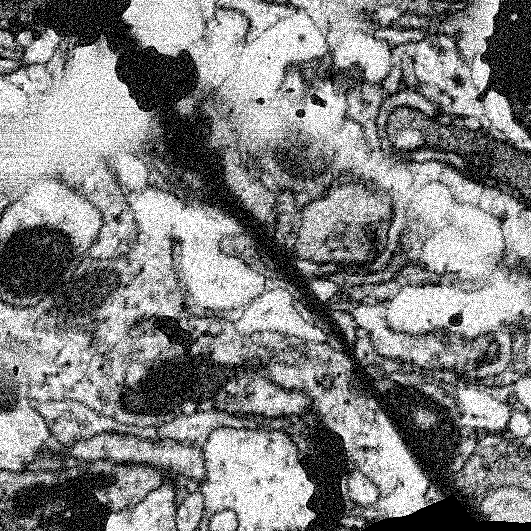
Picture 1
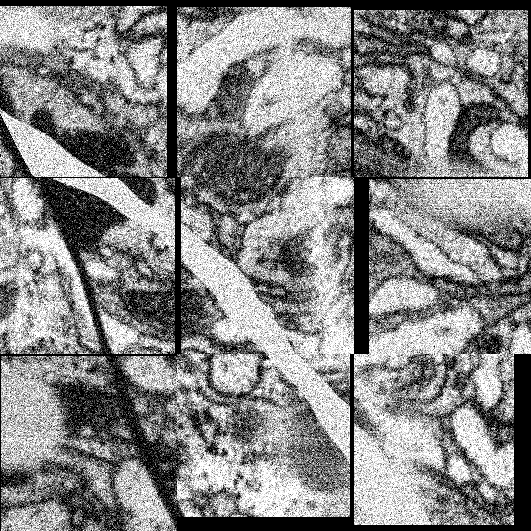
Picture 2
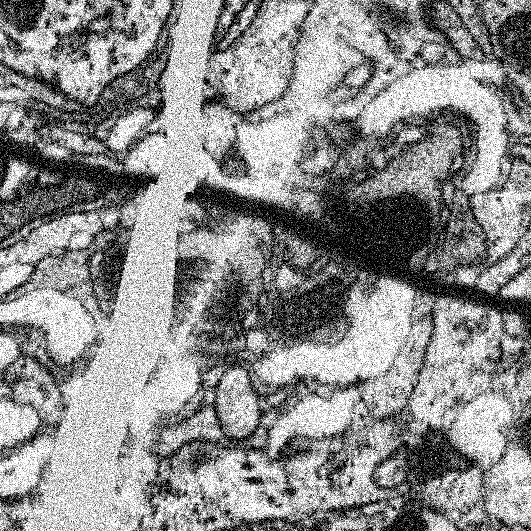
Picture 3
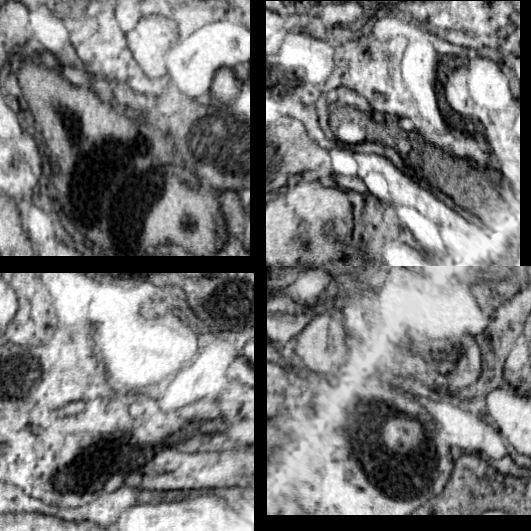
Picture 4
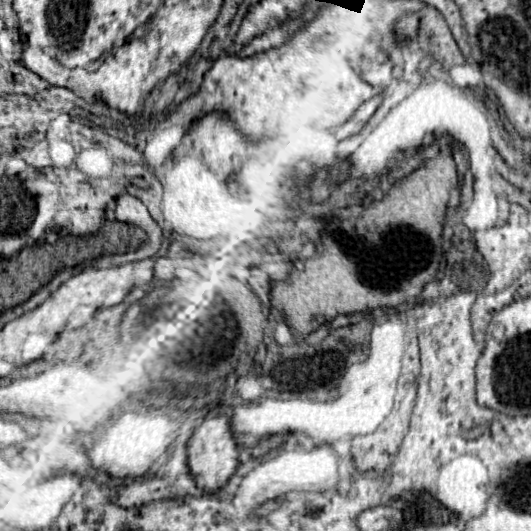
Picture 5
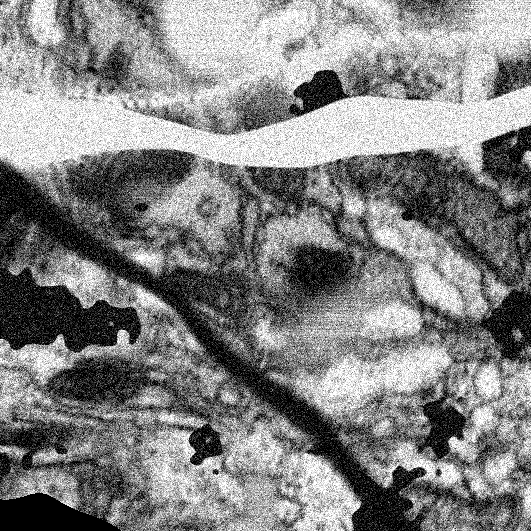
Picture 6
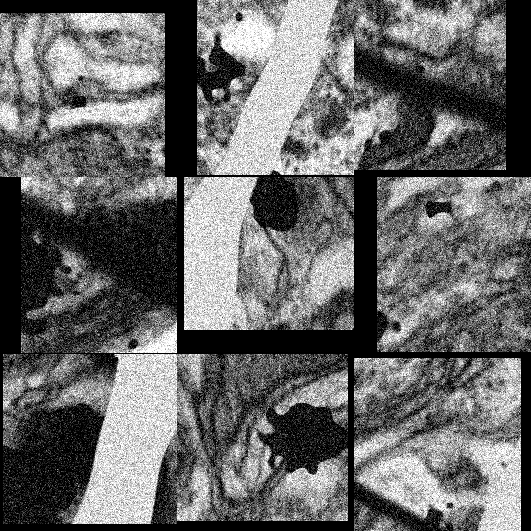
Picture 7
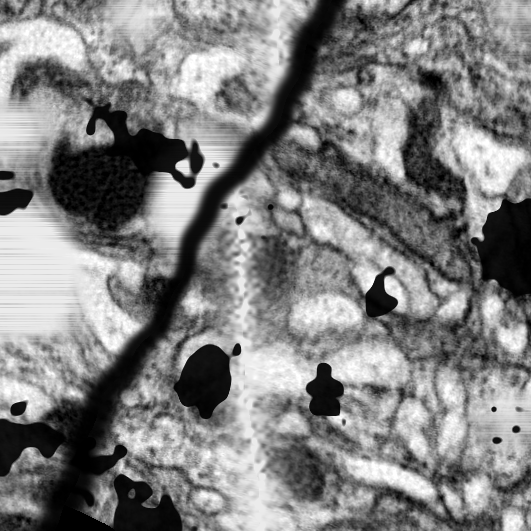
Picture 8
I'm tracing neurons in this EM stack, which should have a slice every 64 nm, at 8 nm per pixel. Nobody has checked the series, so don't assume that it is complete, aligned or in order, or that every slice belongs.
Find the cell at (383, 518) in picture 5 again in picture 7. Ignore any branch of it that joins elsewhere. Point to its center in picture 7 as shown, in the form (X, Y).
(509, 268)

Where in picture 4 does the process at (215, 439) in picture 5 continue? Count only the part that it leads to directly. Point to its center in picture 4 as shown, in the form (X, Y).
(320, 346)

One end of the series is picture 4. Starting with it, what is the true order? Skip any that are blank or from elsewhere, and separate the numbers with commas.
4, 1, 2, 6, 8, 7, 3, 5

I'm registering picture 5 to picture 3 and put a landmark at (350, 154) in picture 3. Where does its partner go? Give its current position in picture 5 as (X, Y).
(344, 183)

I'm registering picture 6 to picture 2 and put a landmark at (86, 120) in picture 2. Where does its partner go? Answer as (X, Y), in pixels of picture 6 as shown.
(169, 66)

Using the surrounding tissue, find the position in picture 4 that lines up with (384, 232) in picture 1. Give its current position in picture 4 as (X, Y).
(349, 232)

